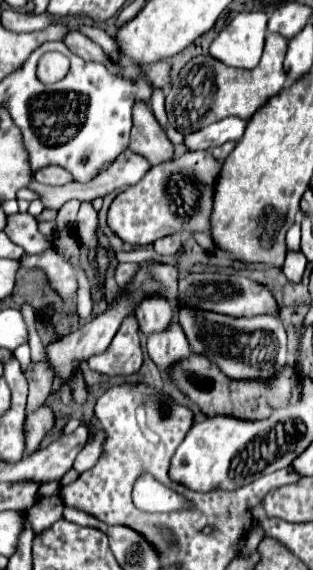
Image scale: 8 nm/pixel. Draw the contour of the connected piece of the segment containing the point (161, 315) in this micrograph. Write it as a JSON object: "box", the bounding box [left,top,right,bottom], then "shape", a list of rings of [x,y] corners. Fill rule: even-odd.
{"box":[136,298,172,334],"shape":[[[146,298],[138,308],[136,308],[136,318],[140,322],[140,330],[148,334],[164,332],[172,324],[172,306],[164,302],[164,298]]]}

